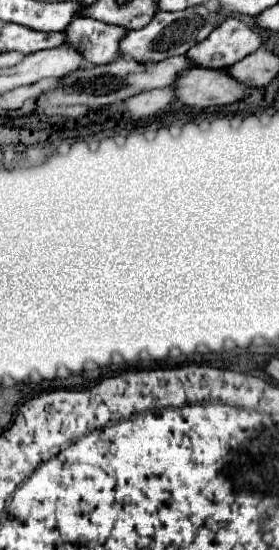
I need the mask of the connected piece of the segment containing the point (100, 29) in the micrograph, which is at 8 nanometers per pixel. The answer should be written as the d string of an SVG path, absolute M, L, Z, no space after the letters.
M73 19L65 31L65 45L75 47L91 65L111 63L119 57L119 41L127 33L123 27L113 27L95 19Z

